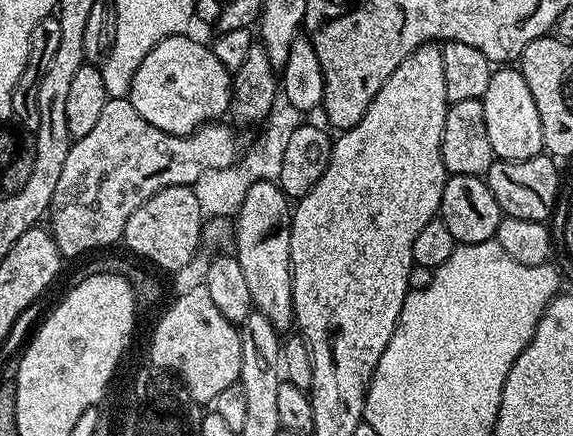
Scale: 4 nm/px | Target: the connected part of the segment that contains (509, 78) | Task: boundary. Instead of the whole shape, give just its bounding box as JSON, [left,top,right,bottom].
[482,65,544,159]

